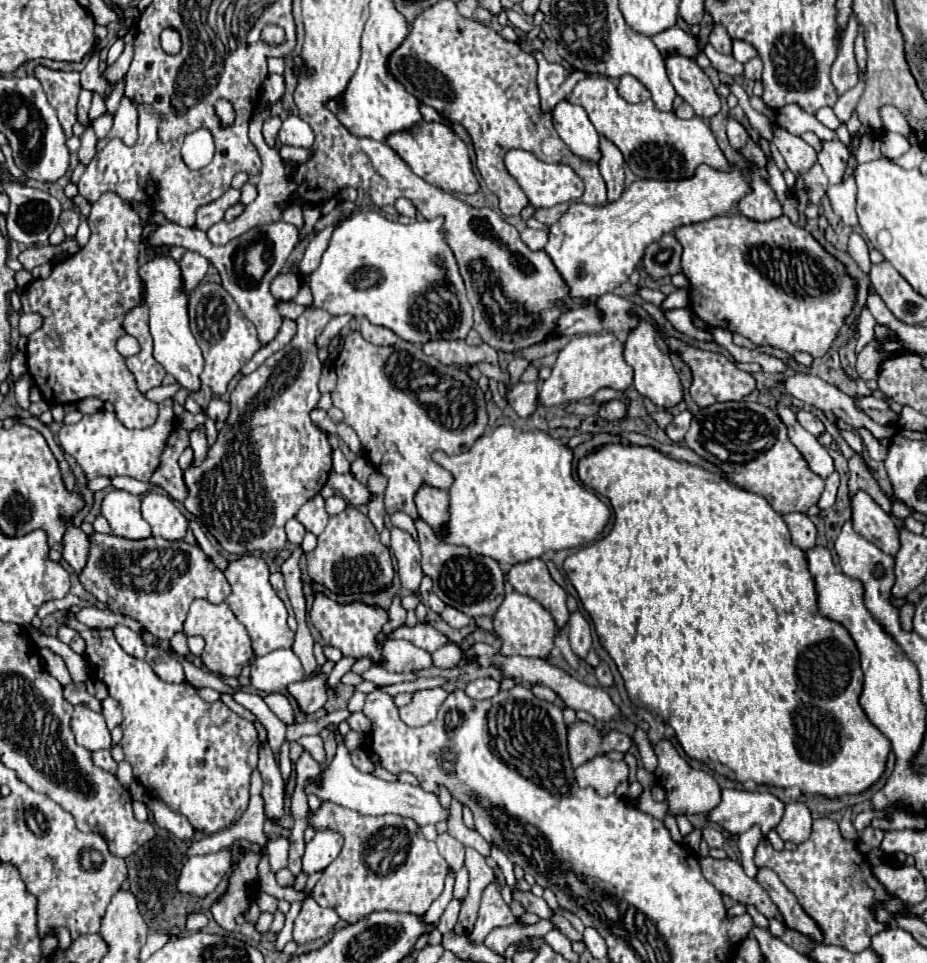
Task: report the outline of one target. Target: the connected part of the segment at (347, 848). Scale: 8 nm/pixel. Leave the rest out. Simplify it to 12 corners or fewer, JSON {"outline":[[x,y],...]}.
{"outline":[[322,801],[344,837],[312,891],[356,923],[424,915],[448,863],[412,819]]}

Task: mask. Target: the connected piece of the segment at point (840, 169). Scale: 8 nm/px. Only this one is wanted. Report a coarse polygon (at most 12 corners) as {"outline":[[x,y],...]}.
{"outline":[[824,141],[818,163],[830,185],[842,181],[848,147]]}

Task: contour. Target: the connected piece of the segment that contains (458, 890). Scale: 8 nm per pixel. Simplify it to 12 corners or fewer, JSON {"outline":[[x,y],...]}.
{"outline":[[466,867],[456,873],[454,899],[462,903],[468,895]]}

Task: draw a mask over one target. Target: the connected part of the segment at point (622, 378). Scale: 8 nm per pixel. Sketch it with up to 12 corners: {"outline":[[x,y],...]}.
{"outline":[[612,335],[574,337],[540,385],[546,407],[626,391],[632,367]]}

